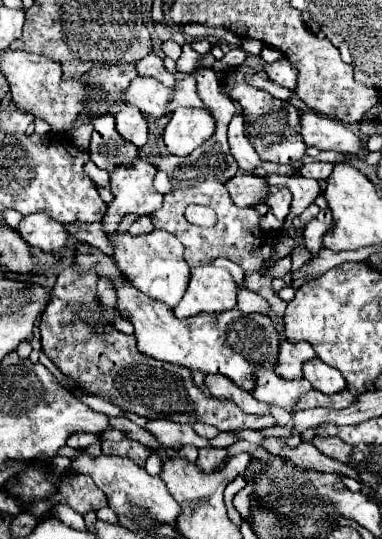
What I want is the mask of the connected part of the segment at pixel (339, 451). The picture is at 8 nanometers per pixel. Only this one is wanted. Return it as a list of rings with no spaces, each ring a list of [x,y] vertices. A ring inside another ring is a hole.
[[[313,437],[313,441],[311,441],[323,455],[327,455],[327,457],[331,457],[331,459],[337,459],[337,461],[341,461],[341,463],[345,463],[345,465],[349,465],[349,445],[345,445],[341,439],[337,439],[337,437]]]

